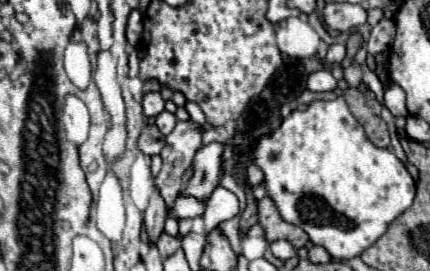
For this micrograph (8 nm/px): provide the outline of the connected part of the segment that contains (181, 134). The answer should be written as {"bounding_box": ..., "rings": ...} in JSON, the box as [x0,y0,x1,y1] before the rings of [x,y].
{"bounding_box":[155,121,201,207],"rings":[[[177,121],[175,129],[167,135],[161,151],[163,167],[155,177],[155,187],[165,203],[171,207],[181,191],[181,175],[191,165],[197,149],[201,147],[201,131],[193,121]]]}

